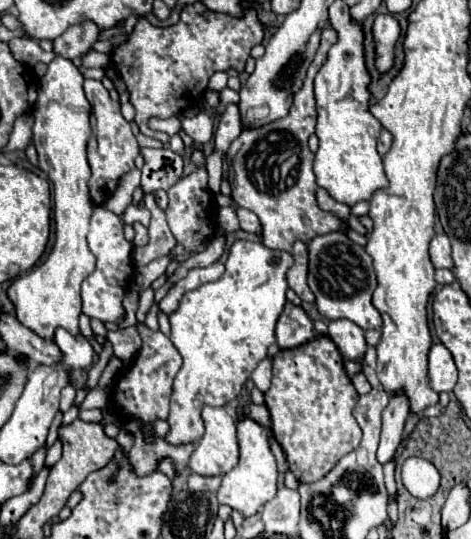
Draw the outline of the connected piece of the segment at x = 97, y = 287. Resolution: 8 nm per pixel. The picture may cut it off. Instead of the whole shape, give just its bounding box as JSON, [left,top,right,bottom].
[81,206,133,322]

